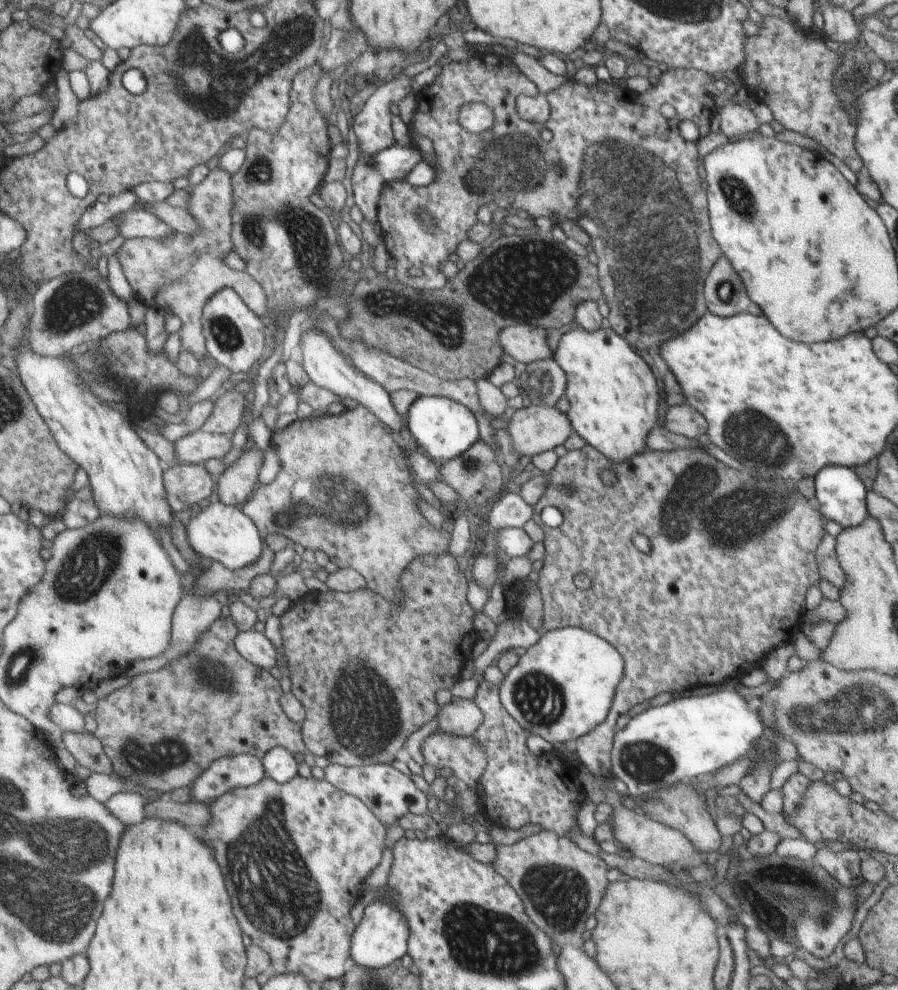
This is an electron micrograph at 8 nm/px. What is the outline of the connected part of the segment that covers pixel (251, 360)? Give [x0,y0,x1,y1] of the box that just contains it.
[202,287,265,372]

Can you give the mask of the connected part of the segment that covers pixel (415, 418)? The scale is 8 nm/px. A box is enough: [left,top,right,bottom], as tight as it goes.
[406,395,479,465]

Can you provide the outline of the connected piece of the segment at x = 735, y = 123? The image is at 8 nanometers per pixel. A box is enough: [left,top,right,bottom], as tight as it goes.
[717,103,758,141]

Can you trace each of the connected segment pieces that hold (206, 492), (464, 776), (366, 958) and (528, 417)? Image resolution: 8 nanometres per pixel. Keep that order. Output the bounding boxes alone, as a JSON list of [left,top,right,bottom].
[[164,463,217,517],[421,732,484,789],[351,901,408,970],[507,401,571,456]]

